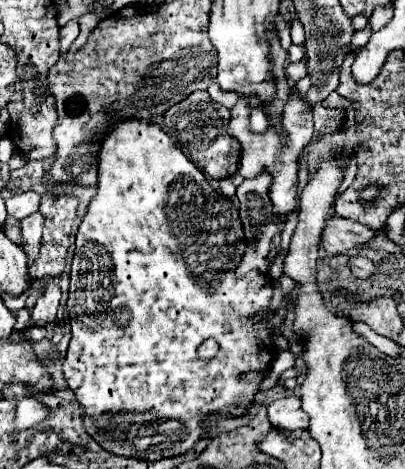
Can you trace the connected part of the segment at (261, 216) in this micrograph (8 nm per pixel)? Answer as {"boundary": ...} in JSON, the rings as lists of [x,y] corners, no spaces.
{"boundary":[[[264,171],[254,179],[244,179],[244,183],[236,191],[240,221],[244,225],[244,241],[246,241],[246,253],[244,253],[242,261],[240,261],[240,265],[234,269],[236,277],[244,277],[250,271],[260,271],[264,275],[270,271],[270,245],[272,245],[274,235],[280,233],[278,223],[274,219],[276,215],[272,213],[270,183],[272,183],[272,175],[268,171]]]}

